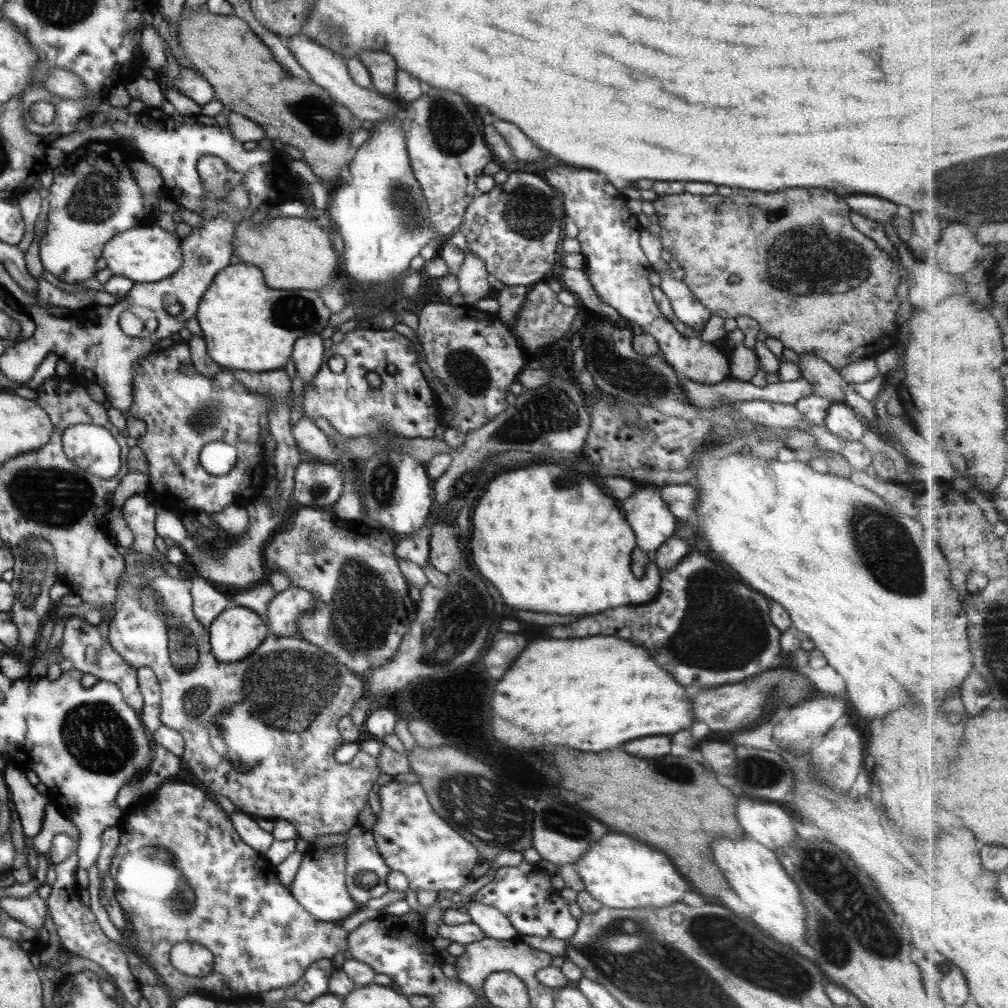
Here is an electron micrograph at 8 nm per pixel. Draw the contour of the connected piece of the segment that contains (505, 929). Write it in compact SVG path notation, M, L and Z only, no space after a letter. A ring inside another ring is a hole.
M467 900L463 909L470 921L476 924L481 932L484 932L485 937L497 940L516 940L519 936L507 917L496 908Z

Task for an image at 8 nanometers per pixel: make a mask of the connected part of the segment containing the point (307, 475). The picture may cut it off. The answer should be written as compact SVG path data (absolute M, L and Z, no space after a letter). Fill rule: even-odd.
M301 462L294 470L292 499L305 507L329 509L341 494L343 476L333 464Z

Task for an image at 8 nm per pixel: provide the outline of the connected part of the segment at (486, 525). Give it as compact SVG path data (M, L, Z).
M519 464L519 470L496 476L473 508L463 539L469 542L473 566L497 588L503 604L529 612L581 616L645 603L647 592L631 573L631 551L636 547L633 531L618 508L618 501L605 496L587 474L553 464L533 464L521 470Z

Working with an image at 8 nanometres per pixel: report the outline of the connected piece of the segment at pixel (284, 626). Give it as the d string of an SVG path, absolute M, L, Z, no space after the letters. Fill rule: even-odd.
M289 586L286 590L275 594L269 601L265 626L273 631L271 635L291 637L297 635L297 619L302 614L311 612L314 607L313 596L304 589Z

